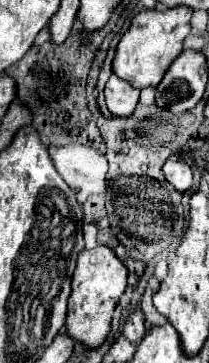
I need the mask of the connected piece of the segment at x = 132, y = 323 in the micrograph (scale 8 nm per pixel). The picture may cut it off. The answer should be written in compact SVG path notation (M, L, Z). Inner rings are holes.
M134 308L130 312L130 316L126 316L124 320L124 336L130 338L130 342L138 344L142 340L142 336L146 334L146 322L144 322L144 314L140 308Z

